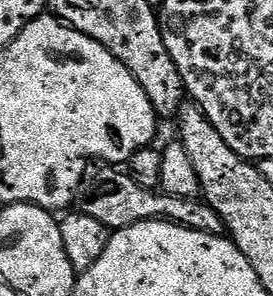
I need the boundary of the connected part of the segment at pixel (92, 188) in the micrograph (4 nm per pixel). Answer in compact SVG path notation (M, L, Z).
M112 165L101 166L101 171L85 174L84 182L78 192L78 209L90 217L102 221L112 231L121 231L135 223L145 223L151 219L163 219L177 223L180 227L189 227L195 231L205 231L211 235L224 235L224 222L218 213L206 202L199 198L183 199L170 197L159 189L152 190L138 185L123 170Z

